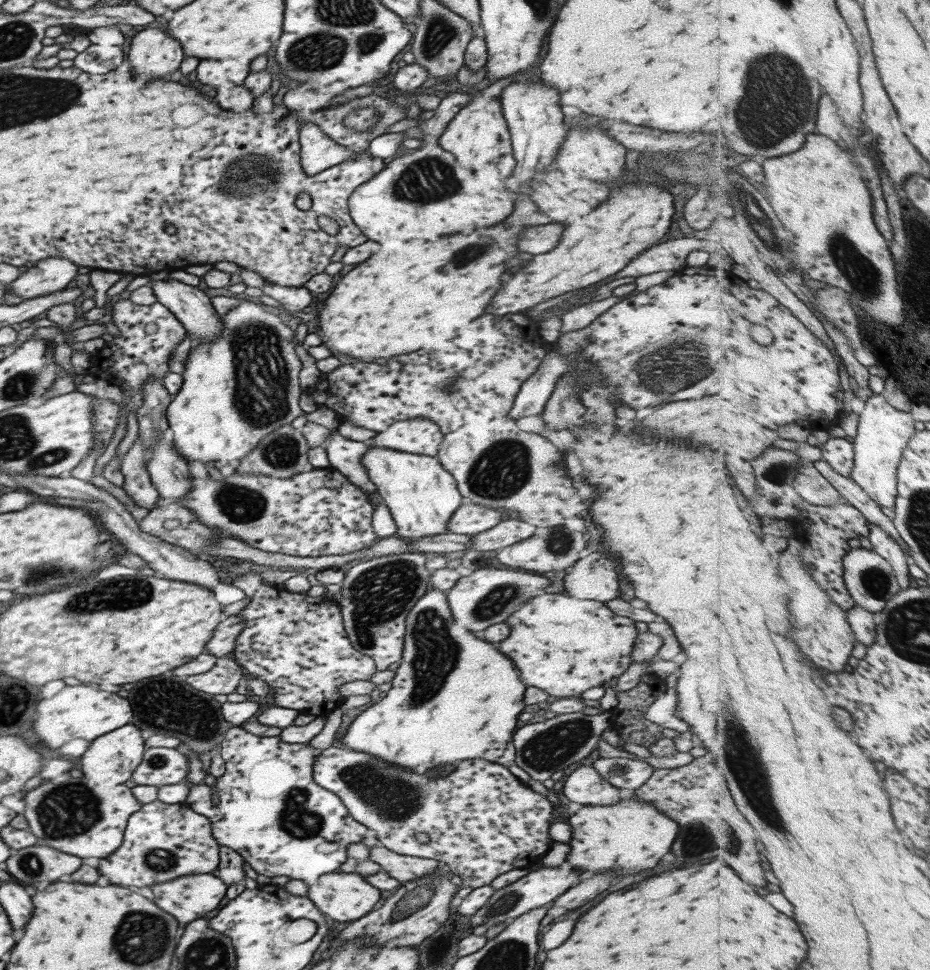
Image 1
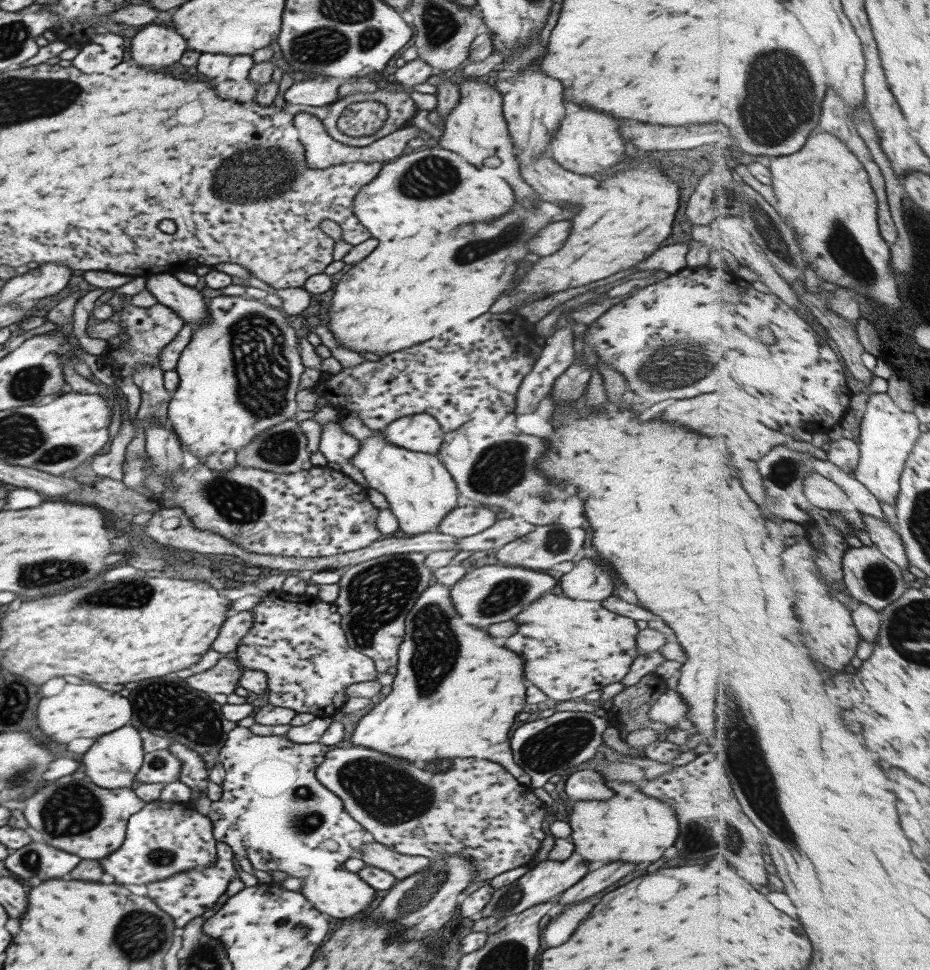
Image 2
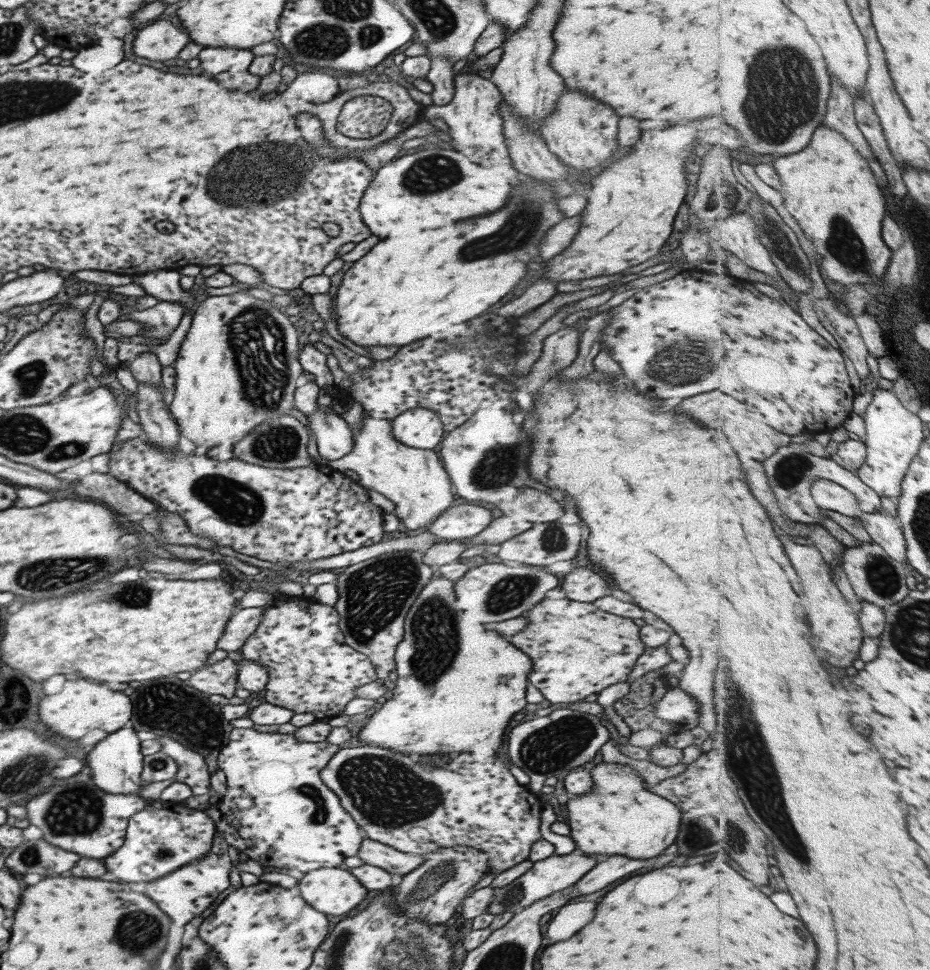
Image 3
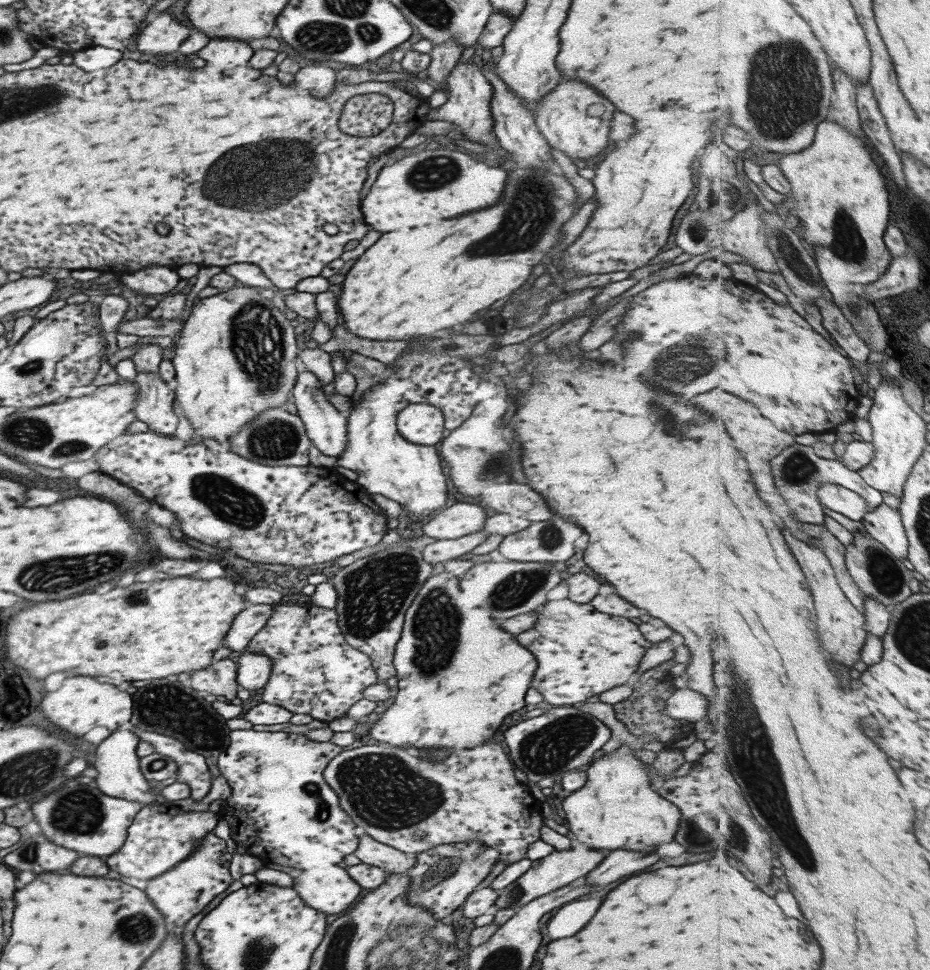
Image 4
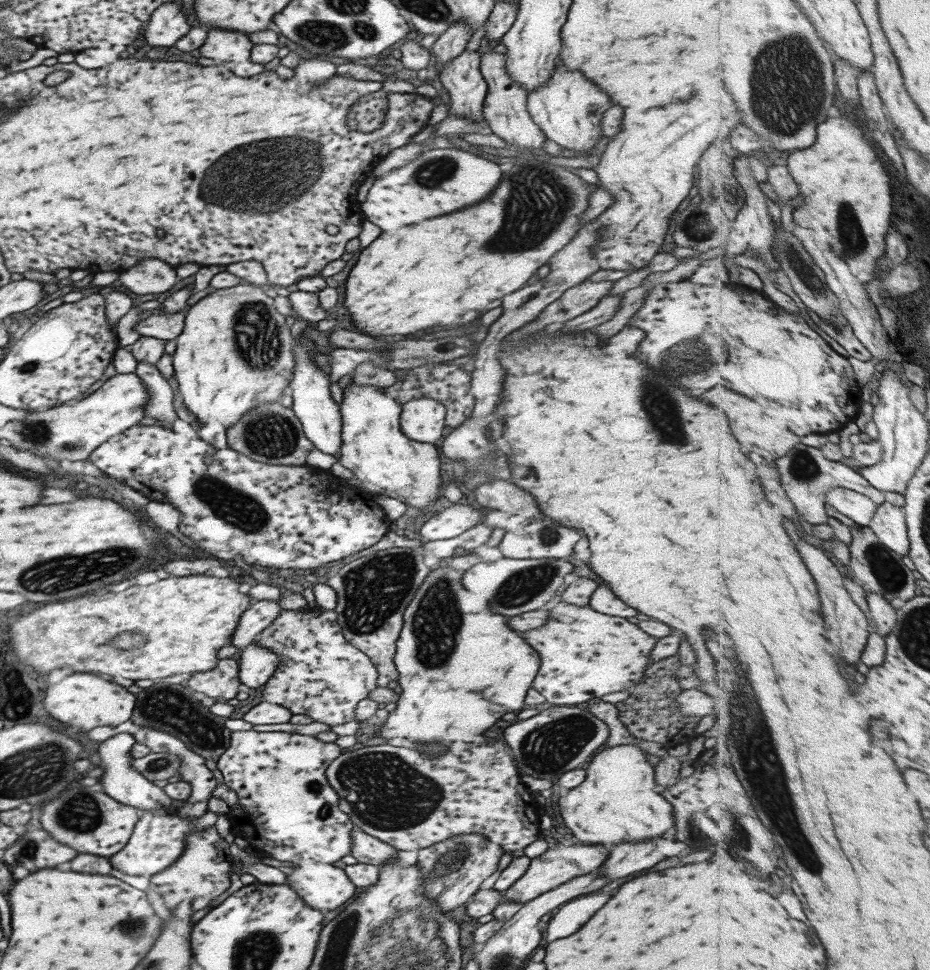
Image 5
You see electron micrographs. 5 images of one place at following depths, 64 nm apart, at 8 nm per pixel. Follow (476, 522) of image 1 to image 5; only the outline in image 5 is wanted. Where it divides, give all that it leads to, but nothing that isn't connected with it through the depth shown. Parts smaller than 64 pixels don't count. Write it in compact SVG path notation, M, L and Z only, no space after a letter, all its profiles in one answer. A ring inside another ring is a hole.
M454 503L428 518L417 533L425 540L440 541L465 532L477 521L481 521L477 508L472 509L469 505Z

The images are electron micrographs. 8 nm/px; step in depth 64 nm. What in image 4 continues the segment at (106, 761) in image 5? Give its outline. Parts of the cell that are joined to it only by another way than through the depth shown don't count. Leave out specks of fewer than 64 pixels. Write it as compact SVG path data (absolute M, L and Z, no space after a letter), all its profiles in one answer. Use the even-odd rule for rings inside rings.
M115 730L95 746L95 761L89 767L96 770L96 786L102 793L113 798L134 800L143 805L165 806L167 803L160 792L152 791L141 774L139 757L135 755L135 747L139 741L138 736L131 731Z

